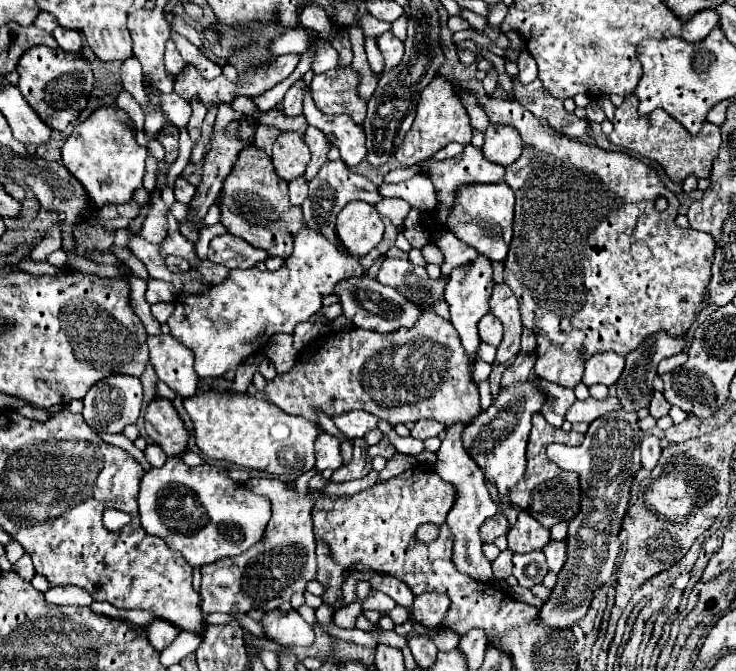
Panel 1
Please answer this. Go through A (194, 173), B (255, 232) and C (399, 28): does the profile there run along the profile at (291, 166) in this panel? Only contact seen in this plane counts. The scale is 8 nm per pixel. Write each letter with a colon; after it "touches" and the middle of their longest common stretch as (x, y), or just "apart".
A: apart
B: touches (275, 171)
C: apart

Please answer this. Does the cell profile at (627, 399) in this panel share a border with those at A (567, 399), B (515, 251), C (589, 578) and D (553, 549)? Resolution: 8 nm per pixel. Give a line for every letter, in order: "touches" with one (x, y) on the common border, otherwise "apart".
A: apart
B: touches (652, 334)
C: touches (628, 410)
D: apart

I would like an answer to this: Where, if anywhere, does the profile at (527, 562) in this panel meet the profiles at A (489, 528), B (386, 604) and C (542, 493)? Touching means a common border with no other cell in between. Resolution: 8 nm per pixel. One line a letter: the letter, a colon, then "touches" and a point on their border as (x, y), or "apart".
A: apart
B: apart
C: apart

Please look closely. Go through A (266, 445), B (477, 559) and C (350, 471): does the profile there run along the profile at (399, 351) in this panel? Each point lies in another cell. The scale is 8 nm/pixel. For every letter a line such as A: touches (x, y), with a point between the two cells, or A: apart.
A: touches (291, 413)
B: touches (454, 424)
C: apart

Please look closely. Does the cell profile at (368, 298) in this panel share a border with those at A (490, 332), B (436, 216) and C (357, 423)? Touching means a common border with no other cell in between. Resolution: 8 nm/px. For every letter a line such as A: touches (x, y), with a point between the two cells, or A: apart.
A: apart
B: apart
C: apart

